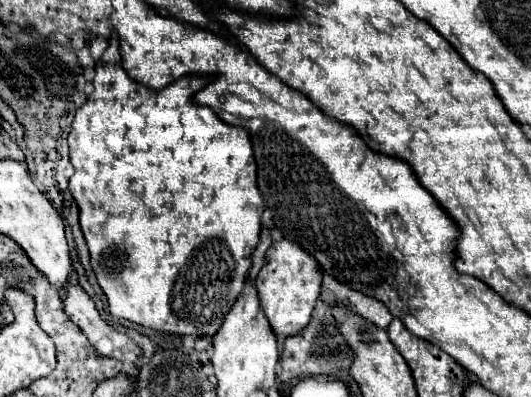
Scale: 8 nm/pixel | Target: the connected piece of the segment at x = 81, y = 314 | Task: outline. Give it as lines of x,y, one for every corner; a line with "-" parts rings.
70,277
66,293
62,293
60,297
64,301
64,313
80,327
80,331
88,337
96,353
122,363
136,361
136,357
140,355
140,347
126,333
118,333
100,317
94,307
94,301
86,295
86,291
78,285
76,279

